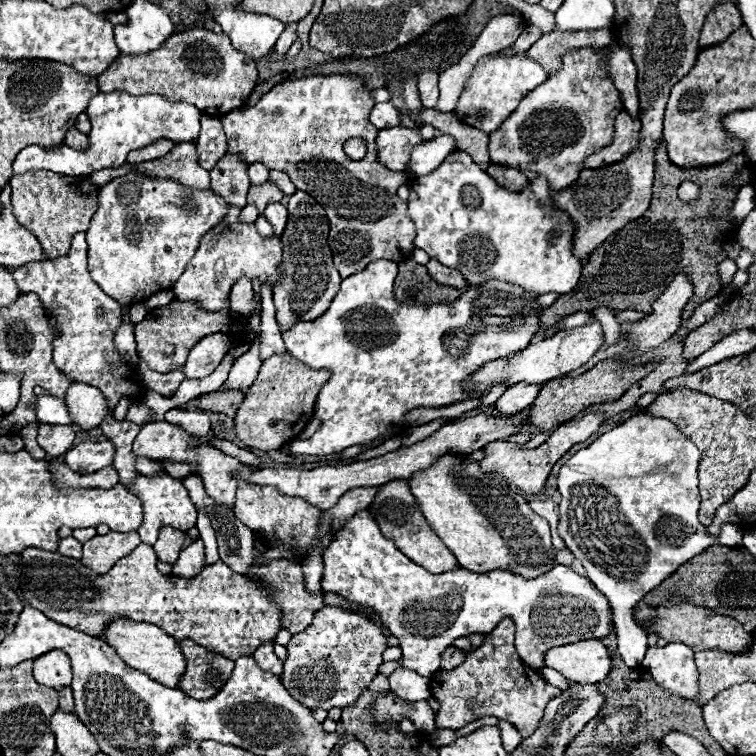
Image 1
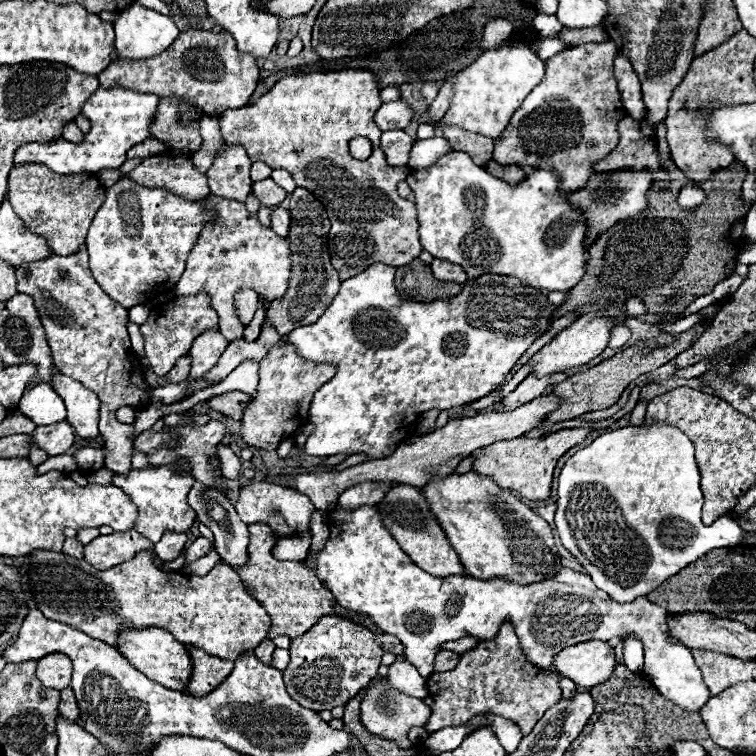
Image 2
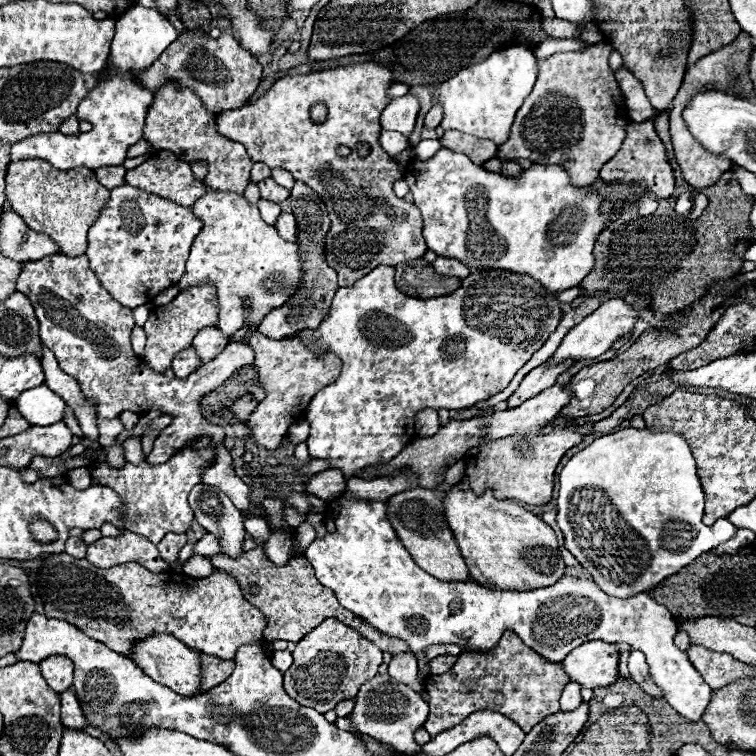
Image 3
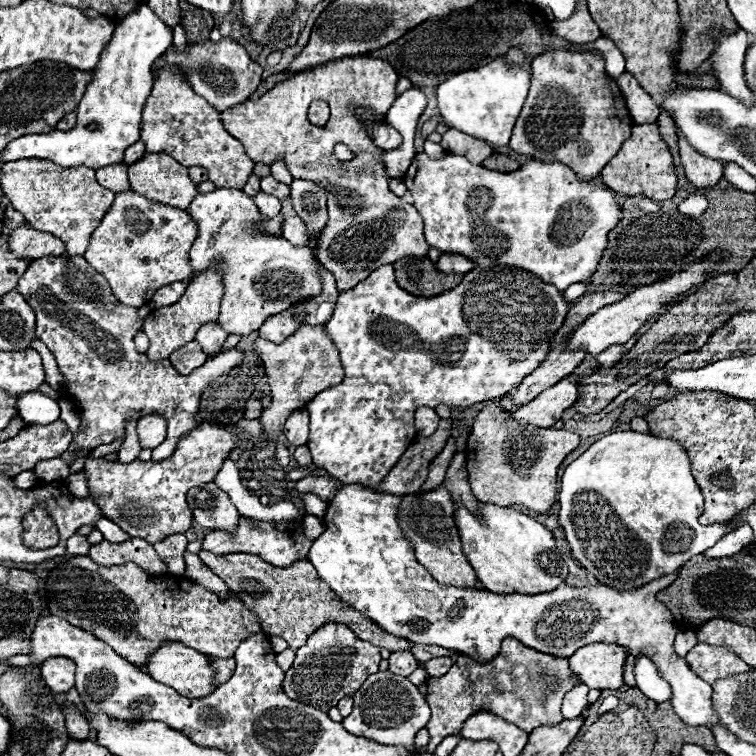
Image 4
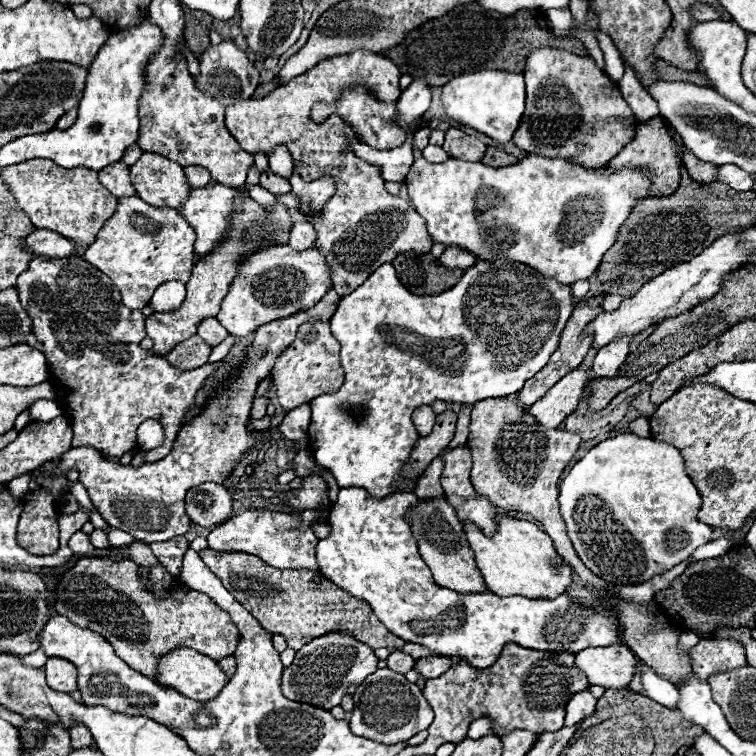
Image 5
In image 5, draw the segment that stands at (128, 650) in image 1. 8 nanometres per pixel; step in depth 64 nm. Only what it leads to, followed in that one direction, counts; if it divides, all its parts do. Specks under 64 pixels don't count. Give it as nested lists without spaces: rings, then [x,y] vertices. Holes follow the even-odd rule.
[[[190,648],[168,652],[160,658],[160,684],[194,700],[214,700],[230,680],[216,660]]]

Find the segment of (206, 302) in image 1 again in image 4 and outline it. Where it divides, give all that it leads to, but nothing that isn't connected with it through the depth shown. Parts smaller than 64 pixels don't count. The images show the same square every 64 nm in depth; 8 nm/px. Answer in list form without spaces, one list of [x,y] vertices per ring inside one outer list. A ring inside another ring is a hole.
[[[216,186],[212,192],[198,192],[186,212],[198,224],[198,238],[190,250],[192,274],[212,266],[224,272],[224,298],[218,324],[228,334],[248,336],[266,318],[320,292],[320,268],[312,248],[298,248],[284,238],[256,232],[254,222],[260,220],[260,212],[254,200],[242,190]]]

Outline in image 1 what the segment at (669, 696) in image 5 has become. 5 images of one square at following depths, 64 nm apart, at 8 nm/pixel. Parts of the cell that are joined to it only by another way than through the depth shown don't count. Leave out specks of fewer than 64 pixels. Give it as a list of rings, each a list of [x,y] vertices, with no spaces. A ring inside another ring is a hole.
[[[636,414],[610,432],[600,434],[590,446],[578,450],[560,468],[558,492],[562,498],[558,504],[558,534],[574,558],[586,568],[592,584],[610,600],[616,618],[618,652],[628,668],[638,668],[648,648],[646,634],[632,620],[632,606],[656,588],[656,584],[662,584],[668,576],[672,576],[680,564],[686,564],[706,548],[742,544],[744,532],[734,524],[724,523],[720,534],[712,536],[698,522],[698,462],[698,448],[680,432],[676,424],[666,418]],[[620,510],[626,522],[620,522]]]

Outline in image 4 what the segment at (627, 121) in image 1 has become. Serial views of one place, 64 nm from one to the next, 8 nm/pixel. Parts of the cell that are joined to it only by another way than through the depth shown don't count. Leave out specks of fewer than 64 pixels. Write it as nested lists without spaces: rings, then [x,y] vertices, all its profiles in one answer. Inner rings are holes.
[[[640,124],[632,128],[632,136],[622,144],[622,150],[604,166],[602,180],[624,196],[646,196],[652,200],[668,200],[676,192],[676,170],[672,152],[662,140],[656,124]]]

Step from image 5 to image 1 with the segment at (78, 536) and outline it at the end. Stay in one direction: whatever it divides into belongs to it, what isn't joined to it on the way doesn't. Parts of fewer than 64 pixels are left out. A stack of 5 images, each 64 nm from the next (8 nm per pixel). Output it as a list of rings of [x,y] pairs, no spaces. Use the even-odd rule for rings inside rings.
[[[68,536],[68,538],[62,538],[60,540],[58,552],[64,554],[64,556],[70,556],[70,558],[78,558],[80,560],[80,556],[82,556],[82,544],[74,536]]]

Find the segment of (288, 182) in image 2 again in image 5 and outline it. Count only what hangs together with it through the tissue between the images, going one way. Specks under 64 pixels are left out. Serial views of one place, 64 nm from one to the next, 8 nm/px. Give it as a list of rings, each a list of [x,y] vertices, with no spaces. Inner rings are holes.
[[[284,144],[276,146],[272,150],[272,156],[270,156],[270,170],[282,178],[290,178],[292,174],[292,156],[288,152],[288,148],[284,148]]]

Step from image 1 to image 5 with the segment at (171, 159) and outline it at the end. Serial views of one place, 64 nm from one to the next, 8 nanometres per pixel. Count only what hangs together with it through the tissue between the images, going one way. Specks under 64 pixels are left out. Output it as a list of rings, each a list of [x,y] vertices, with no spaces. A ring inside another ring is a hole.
[[[144,152],[140,160],[130,166],[130,176],[138,196],[150,206],[178,208],[190,194],[184,168],[158,154]]]

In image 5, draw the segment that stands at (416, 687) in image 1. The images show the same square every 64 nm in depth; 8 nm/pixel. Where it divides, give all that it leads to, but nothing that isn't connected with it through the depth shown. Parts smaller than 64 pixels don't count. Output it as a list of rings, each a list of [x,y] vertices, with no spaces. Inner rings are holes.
[[[392,652],[392,654],[386,658],[386,664],[388,664],[390,670],[400,672],[400,674],[406,674],[408,670],[412,670],[414,658],[408,656],[408,654],[402,654],[402,652]]]

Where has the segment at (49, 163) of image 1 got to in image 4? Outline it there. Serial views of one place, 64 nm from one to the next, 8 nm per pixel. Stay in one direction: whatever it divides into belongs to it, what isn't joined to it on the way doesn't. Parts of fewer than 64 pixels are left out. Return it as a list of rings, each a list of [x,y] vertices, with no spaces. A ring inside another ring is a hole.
[[[142,6],[130,16],[126,16],[114,30],[108,48],[102,52],[100,64],[92,70],[92,82],[88,84],[84,98],[78,104],[78,122],[72,130],[52,130],[48,134],[26,134],[12,140],[4,152],[2,162],[16,162],[24,158],[52,160],[58,166],[74,168],[104,168],[110,164],[120,164],[124,150],[140,140],[140,120],[142,106],[152,88],[152,64],[160,58],[172,44],[172,30],[148,8]],[[94,124],[94,130],[88,126]]]

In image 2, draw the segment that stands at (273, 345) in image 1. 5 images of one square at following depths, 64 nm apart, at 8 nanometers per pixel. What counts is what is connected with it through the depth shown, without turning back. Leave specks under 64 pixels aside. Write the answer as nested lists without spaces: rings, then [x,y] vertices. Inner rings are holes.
[[[262,326],[262,332],[260,332],[260,338],[256,342],[246,342],[246,340],[232,340],[228,344],[228,348],[224,350],[224,354],[220,356],[216,368],[212,368],[212,372],[206,372],[202,378],[196,378],[196,380],[202,380],[202,382],[210,382],[212,386],[214,384],[220,384],[236,366],[240,366],[240,362],[244,360],[252,360],[252,362],[258,362],[260,356],[266,356],[268,354],[268,348],[276,342],[282,342],[282,338],[270,328],[270,326]]]

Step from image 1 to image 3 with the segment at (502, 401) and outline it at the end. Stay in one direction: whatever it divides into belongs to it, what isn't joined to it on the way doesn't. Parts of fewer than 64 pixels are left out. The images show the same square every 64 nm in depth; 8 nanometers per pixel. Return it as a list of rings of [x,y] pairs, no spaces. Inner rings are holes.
[[[566,360],[564,364],[548,364],[548,362],[544,362],[538,368],[530,370],[524,376],[524,380],[520,382],[518,390],[510,396],[510,400],[508,400],[510,406],[516,408],[516,404],[522,404],[524,400],[530,400],[532,396],[538,396],[544,388],[550,388],[552,384],[556,384],[558,376],[568,372],[570,366],[574,366],[574,360]]]

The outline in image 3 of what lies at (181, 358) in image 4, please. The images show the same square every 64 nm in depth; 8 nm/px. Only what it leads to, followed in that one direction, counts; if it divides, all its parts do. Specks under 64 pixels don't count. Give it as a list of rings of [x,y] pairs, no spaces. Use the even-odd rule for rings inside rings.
[[[190,346],[186,350],[180,350],[176,354],[176,360],[172,360],[172,370],[178,378],[186,378],[200,366],[200,358],[196,356],[196,350]]]

